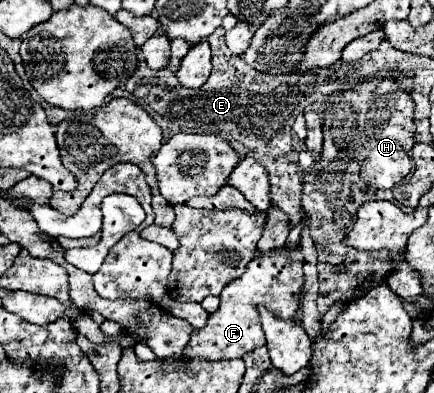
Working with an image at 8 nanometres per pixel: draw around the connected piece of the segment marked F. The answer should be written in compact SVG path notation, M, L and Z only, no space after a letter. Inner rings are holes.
M284 246L282 252L256 256L248 264L246 272L224 288L220 296L220 308L218 312L210 314L206 328L192 332L192 338L184 348L184 356L206 360L230 360L242 358L246 352L264 346L266 340L260 326L260 310L266 308L284 320L290 320L296 314L300 306L300 290L304 284L302 264L304 252L300 250L300 246L296 250ZM276 268L286 268L286 274Z

